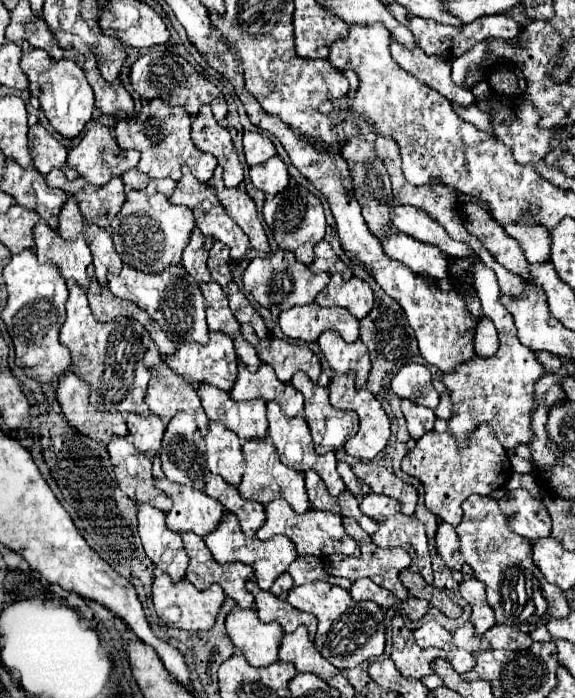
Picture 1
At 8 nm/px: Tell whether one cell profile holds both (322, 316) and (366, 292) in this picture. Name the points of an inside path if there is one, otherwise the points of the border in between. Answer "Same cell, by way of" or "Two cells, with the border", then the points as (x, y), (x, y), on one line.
Two cells, with the border (315, 302), (318, 303), (321, 307), (345, 308), (348, 312), (351, 312), (358, 320), (360, 320)

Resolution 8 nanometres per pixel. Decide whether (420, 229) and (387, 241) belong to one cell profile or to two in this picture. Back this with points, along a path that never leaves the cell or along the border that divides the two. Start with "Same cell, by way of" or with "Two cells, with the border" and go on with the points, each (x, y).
Two cells, with the border (392, 229), (402, 231), (423, 243), (438, 247), (449, 259)

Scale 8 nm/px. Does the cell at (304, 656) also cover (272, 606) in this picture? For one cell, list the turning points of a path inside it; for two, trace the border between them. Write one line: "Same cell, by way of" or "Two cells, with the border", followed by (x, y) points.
Two cells, with the border (284, 633), (294, 633), (297, 627), (305, 626), (307, 628), (309, 637), (313, 641)

